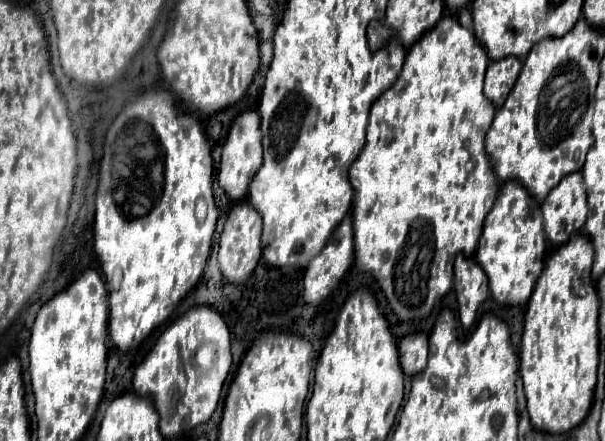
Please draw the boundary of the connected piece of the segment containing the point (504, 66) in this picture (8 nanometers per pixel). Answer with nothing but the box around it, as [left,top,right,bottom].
[485,57,521,107]

